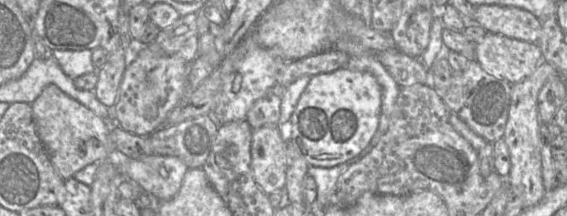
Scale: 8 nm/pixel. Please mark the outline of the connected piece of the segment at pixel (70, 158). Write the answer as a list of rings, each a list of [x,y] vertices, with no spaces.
[[[47,85],[31,104],[38,136],[56,172],[63,180],[92,163],[100,163],[116,153],[104,119],[74,100],[56,85]]]

